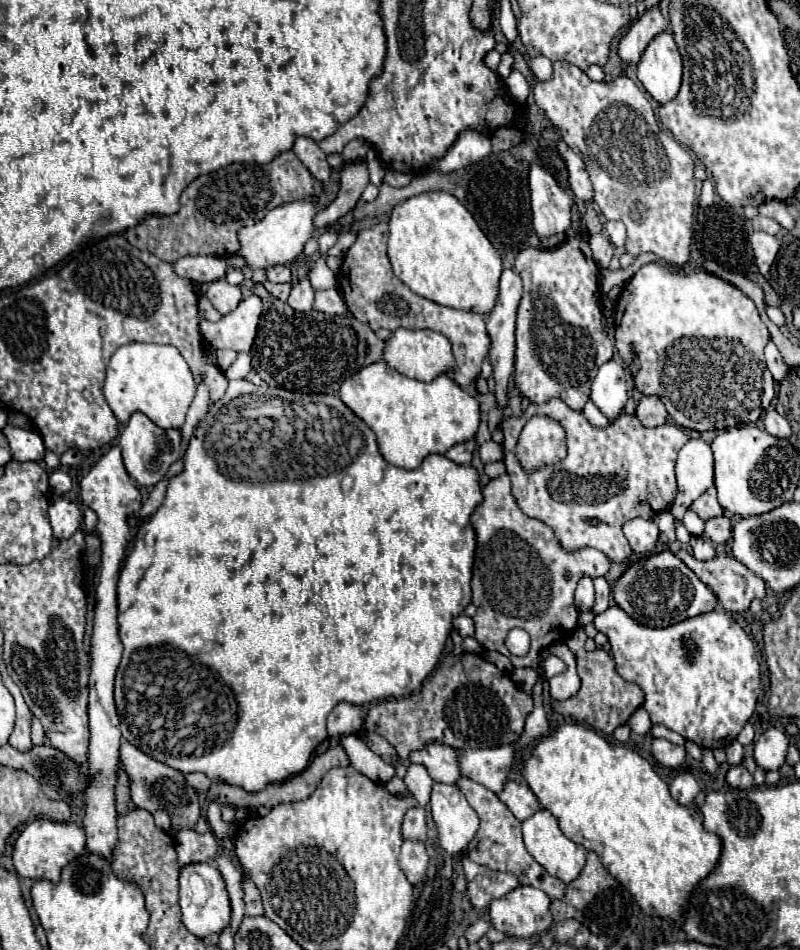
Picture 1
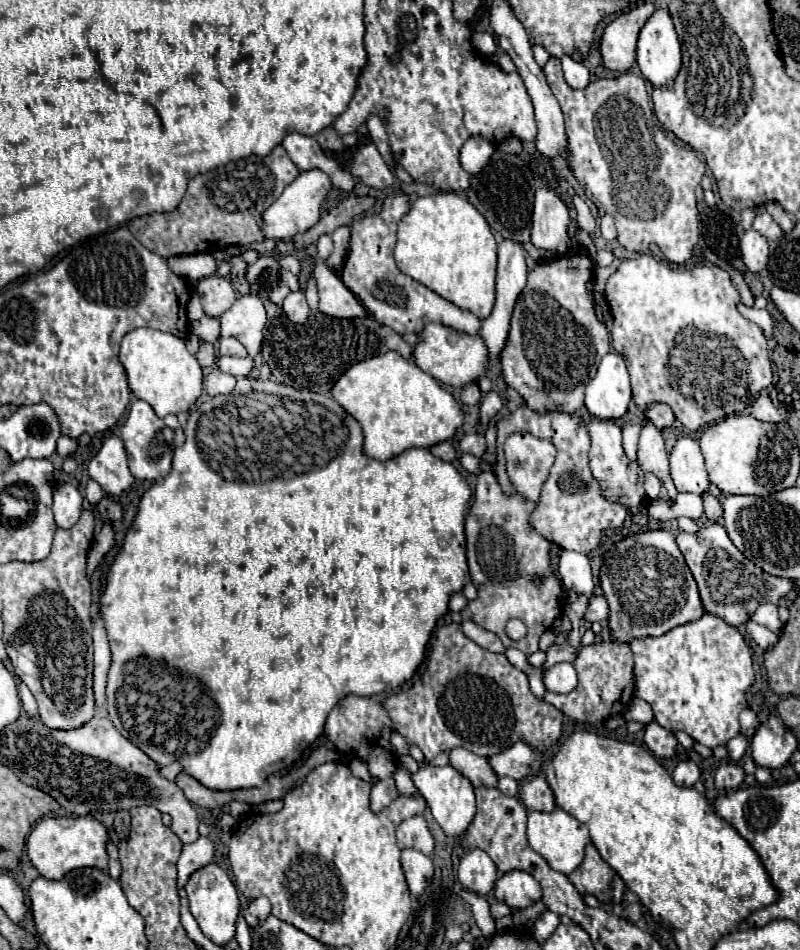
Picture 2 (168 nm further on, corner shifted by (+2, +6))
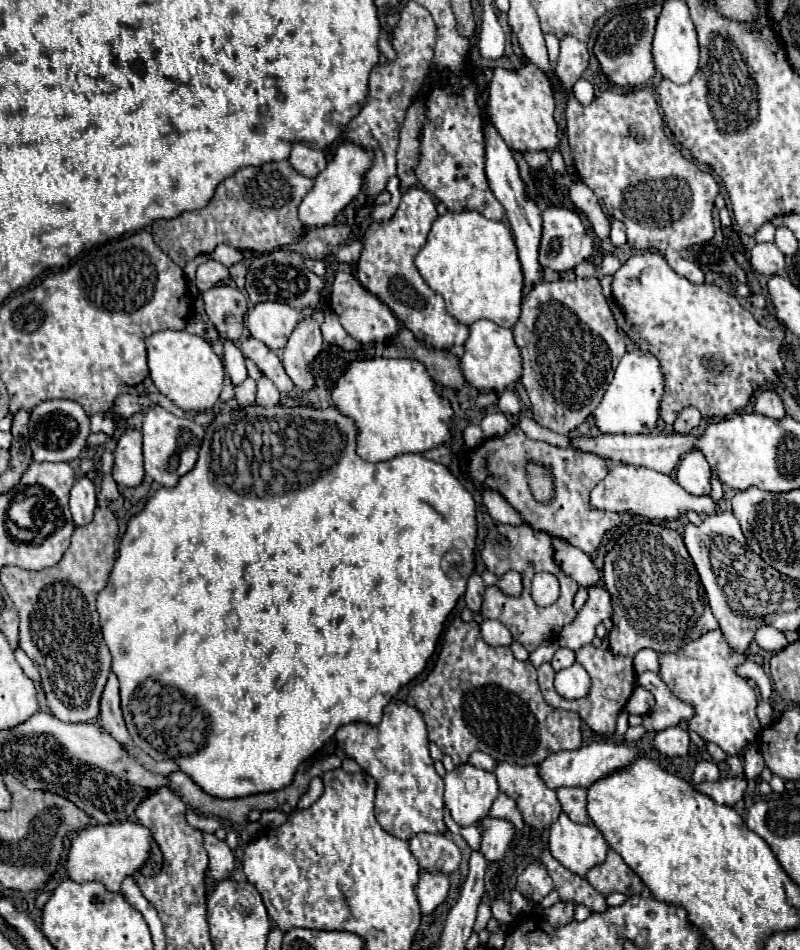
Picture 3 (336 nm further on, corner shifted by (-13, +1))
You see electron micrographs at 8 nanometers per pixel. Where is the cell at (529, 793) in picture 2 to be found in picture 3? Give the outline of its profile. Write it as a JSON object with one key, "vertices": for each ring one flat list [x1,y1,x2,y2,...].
{"vertices":[[559,788,557,790,563,812,579,824,589,824,591,818,587,814,587,788]]}

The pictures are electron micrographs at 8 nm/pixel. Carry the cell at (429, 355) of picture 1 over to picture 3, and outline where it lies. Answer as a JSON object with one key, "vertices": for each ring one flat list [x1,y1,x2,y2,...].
{"vertices":[[477,320,471,324,471,334,465,344,465,356,461,358,461,370,467,378,467,384,479,390,497,390,503,392,511,384,517,384,523,372,521,350,513,340,513,332,509,328,497,326,491,320]]}

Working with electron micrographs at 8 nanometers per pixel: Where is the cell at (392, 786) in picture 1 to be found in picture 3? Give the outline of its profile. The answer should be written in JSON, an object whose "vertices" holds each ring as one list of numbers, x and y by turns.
{"vertices":[[461,764,445,776,445,808,459,826,477,824,497,796,497,778,473,764]]}

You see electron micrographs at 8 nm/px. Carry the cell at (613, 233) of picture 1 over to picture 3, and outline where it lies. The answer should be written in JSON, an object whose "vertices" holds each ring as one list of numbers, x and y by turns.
{"vertices":[[613,220,613,224,611,224,611,242,615,244,615,246,623,246,625,242,627,242,627,238,625,238,625,228,623,228,623,222,619,222,619,220]]}

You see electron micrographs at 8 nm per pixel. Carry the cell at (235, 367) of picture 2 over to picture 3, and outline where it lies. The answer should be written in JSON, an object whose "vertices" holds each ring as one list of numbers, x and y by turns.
{"vertices":[[225,346,223,362,225,362,225,370,227,370,233,386,241,384,247,378,245,360,243,360,243,354,241,354,241,350,237,346]]}

